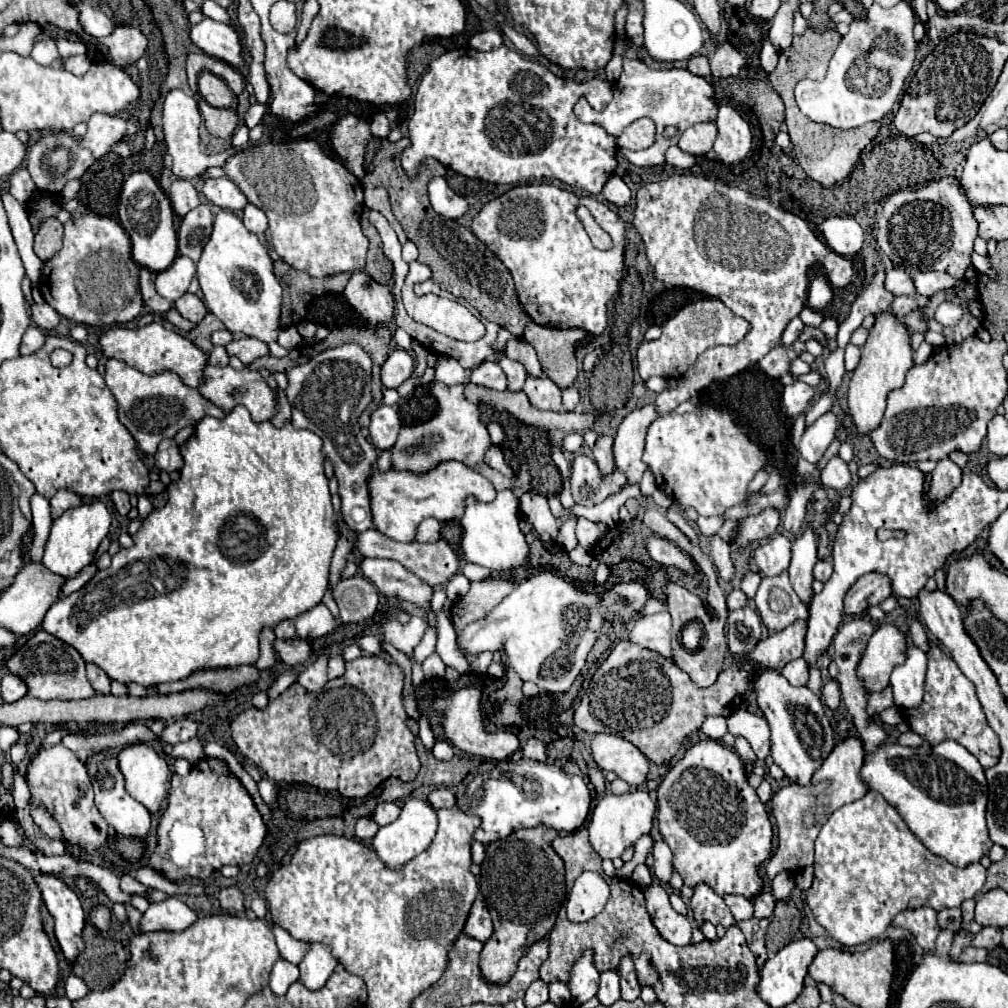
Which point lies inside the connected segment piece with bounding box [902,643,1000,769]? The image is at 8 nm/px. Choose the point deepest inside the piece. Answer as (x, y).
(950, 710)

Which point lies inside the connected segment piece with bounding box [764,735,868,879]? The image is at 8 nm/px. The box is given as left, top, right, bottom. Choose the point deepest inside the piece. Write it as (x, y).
(799, 811)

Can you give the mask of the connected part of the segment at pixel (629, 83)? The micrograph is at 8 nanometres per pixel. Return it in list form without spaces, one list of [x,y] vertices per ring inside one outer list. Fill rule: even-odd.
[[[624,57],[624,71],[620,79],[614,85],[614,99],[608,103],[604,111],[594,111],[586,99],[580,99],[574,105],[574,113],[582,123],[598,123],[608,131],[608,125],[630,125],[632,121],[640,117],[650,117],[656,125],[656,141],[642,151],[628,151],[622,149],[622,155],[638,167],[652,167],[652,165],[664,165],[666,163],[666,149],[674,143],[678,143],[680,135],[690,127],[700,121],[714,121],[718,113],[718,103],[714,99],[714,89],[712,85],[700,77],[690,73],[684,67],[670,67],[670,69],[650,69],[646,67],[644,61],[640,59],[626,59]],[[664,125],[676,125],[678,127],[678,137],[664,139],[662,131]]]

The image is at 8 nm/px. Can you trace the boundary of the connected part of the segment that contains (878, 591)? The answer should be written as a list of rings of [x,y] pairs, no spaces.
[[[878,571],[866,573],[846,593],[844,611],[850,615],[860,615],[866,611],[868,605],[878,605],[890,593],[892,593],[890,579],[886,579],[884,573],[878,573]]]

